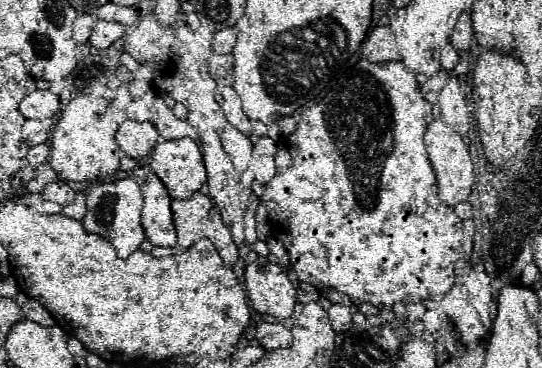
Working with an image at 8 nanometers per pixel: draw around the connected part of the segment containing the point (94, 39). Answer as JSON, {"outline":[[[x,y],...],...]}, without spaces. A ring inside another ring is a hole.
{"outline":[[[96,20],[96,26],[92,28],[90,34],[90,44],[98,50],[104,50],[112,46],[118,38],[122,38],[124,26],[118,22],[106,22],[106,20]]]}

